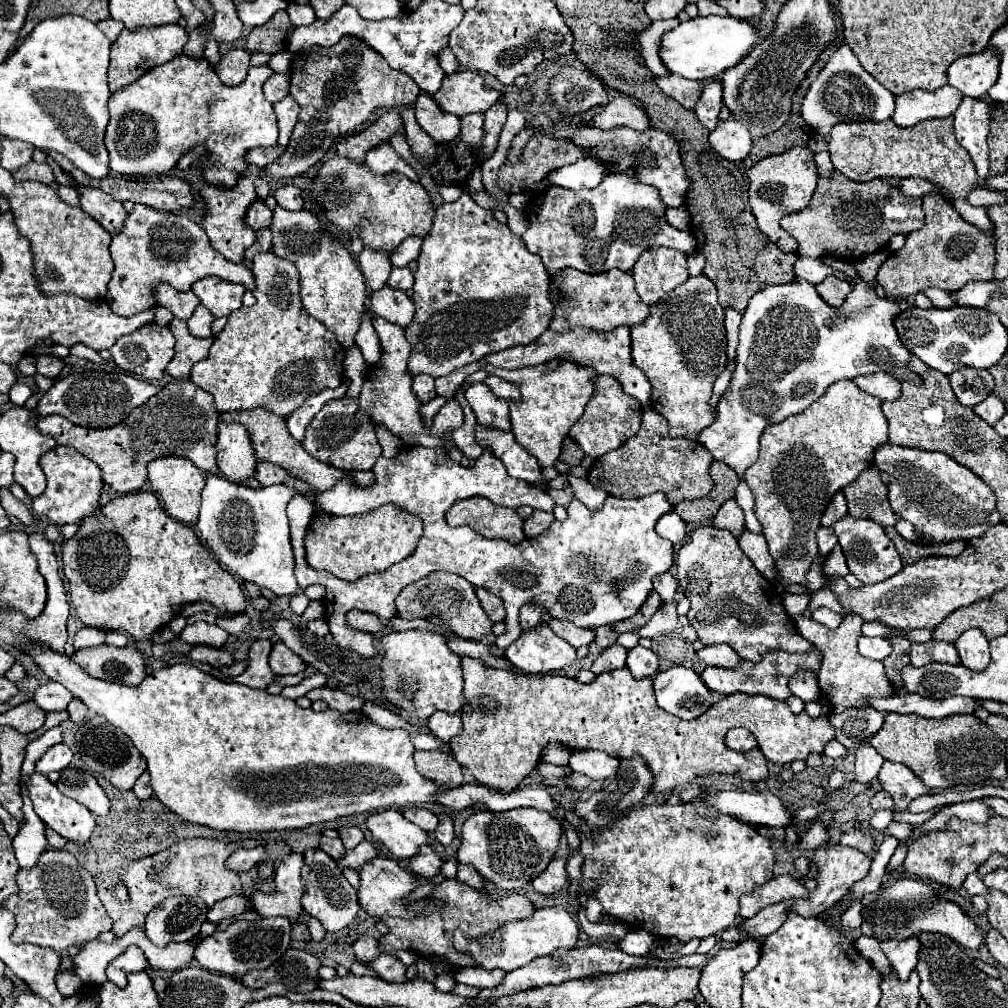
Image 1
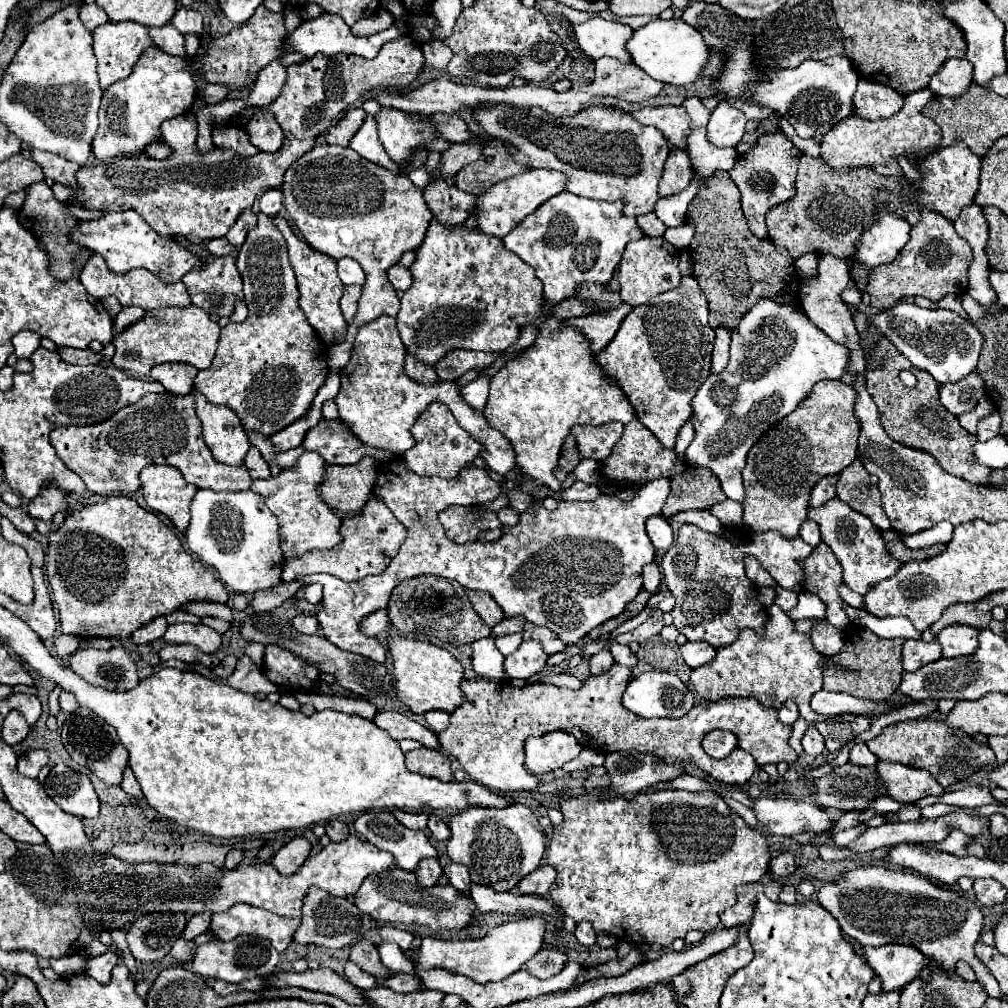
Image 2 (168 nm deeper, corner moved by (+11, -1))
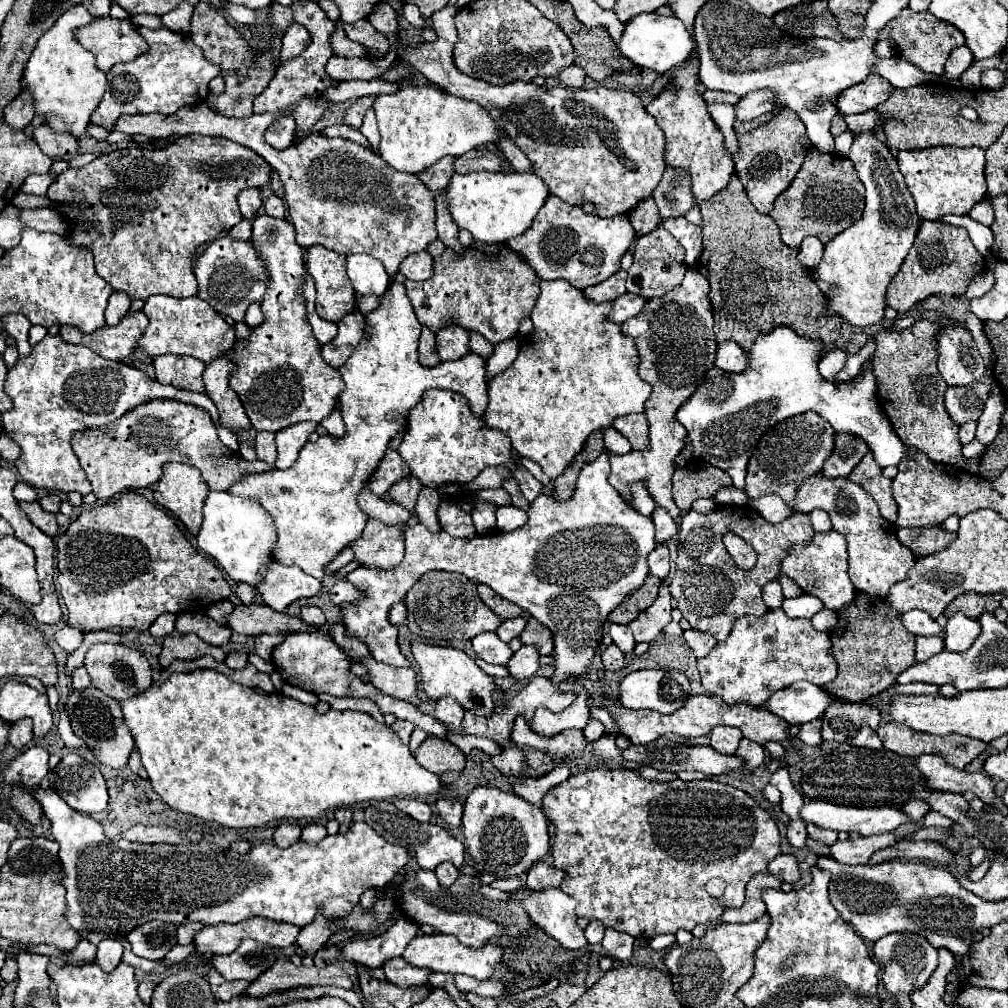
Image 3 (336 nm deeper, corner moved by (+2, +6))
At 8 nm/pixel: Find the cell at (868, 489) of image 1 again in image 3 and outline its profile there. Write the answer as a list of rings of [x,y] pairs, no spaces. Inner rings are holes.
[[[867,452],[863,460],[855,466],[849,480],[861,484],[875,498],[885,520],[893,522],[897,518],[897,502],[891,496],[891,478],[883,476],[881,466],[873,460],[871,452]]]

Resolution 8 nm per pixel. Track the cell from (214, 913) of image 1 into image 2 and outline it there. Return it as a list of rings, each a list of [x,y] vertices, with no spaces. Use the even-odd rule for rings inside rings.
[[[208,913],[194,915],[194,917],[190,917],[190,921],[188,921],[186,929],[184,929],[184,937],[186,939],[194,939],[194,937],[206,933],[208,927],[210,927],[210,915]]]

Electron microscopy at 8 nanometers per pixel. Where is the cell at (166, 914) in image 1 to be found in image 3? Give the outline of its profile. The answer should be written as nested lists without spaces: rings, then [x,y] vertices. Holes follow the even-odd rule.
[[[159,920],[141,924],[127,934],[133,954],[147,960],[161,960],[175,944],[175,924],[163,924]]]

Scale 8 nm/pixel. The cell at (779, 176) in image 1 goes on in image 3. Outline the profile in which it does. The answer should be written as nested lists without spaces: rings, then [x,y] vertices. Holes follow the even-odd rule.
[[[783,108],[761,128],[755,128],[749,134],[735,134],[735,136],[739,142],[739,150],[737,154],[733,154],[735,176],[743,182],[745,192],[753,202],[753,206],[761,214],[769,214],[775,198],[789,188],[789,184],[793,182],[795,174],[803,164],[805,154],[811,148],[809,138],[805,134],[805,124],[793,110]]]

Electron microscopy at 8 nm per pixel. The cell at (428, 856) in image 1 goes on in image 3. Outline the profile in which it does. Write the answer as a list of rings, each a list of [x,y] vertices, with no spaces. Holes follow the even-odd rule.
[[[443,862],[443,864],[439,864],[439,866],[437,866],[435,874],[437,874],[437,878],[439,878],[441,888],[449,888],[449,886],[451,886],[451,884],[457,880],[459,870],[457,870],[457,868],[453,868],[453,864]]]

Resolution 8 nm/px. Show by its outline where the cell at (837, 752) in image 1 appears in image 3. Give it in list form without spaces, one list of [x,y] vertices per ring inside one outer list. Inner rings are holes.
[[[819,720],[809,722],[809,724],[803,724],[803,726],[799,726],[799,734],[797,734],[797,738],[799,738],[803,744],[819,746],[819,744],[823,742],[823,740],[821,740],[821,736],[819,736],[819,728],[821,728]]]

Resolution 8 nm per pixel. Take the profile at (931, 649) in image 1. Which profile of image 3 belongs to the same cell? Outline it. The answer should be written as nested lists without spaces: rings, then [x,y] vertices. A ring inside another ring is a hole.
[[[917,636],[915,644],[917,644],[917,662],[925,662],[945,648],[943,636]]]

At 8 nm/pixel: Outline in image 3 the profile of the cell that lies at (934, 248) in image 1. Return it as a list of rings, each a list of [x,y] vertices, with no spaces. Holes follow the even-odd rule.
[[[923,220],[913,246],[911,246],[905,262],[901,264],[901,270],[897,272],[897,276],[893,278],[893,282],[887,288],[887,304],[893,310],[897,310],[899,314],[905,314],[917,302],[921,302],[933,294],[961,296],[961,294],[965,294],[971,278],[983,270],[985,270],[983,256],[971,244],[965,228]]]

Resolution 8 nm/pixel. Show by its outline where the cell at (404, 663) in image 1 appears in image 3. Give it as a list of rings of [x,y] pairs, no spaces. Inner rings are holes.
[[[413,642],[413,656],[415,656],[415,662],[419,664],[421,686],[429,698],[439,700],[441,696],[453,696],[465,710],[471,710],[477,716],[491,716],[495,712],[497,700],[493,698],[493,692],[501,688],[465,652],[447,648],[447,646]]]

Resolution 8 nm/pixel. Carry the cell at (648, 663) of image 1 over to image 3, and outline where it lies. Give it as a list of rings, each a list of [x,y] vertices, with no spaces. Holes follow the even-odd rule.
[[[611,624],[609,626],[609,634],[613,638],[613,644],[619,646],[621,652],[625,652],[625,654],[633,652],[635,640],[633,640],[633,634],[631,634],[631,630],[627,626],[623,626],[623,624]]]

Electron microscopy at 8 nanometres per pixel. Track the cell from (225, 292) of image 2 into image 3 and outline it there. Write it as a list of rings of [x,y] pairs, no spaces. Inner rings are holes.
[[[231,236],[217,238],[213,244],[209,244],[207,250],[199,256],[193,274],[199,282],[199,298],[209,302],[217,314],[229,316],[235,322],[245,320],[249,304],[263,300],[269,284],[267,264],[253,248],[253,244],[245,240],[233,240]]]

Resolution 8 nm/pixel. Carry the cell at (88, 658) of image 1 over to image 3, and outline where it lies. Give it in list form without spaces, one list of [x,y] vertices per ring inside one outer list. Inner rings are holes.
[[[93,644],[85,656],[85,668],[91,676],[93,686],[115,700],[127,700],[139,696],[151,686],[149,660],[141,652],[127,648],[123,644]]]

